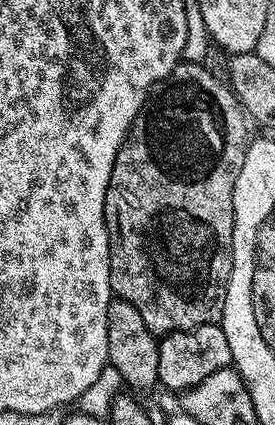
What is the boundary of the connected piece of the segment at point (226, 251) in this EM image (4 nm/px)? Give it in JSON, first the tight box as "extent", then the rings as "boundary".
{"extent":[105,59,247,335],"boundary":[[[189,59],[182,60],[174,67],[171,75],[153,88],[149,100],[139,111],[135,123],[125,136],[125,142],[119,147],[119,155],[115,155],[115,167],[111,167],[111,179],[105,196],[105,226],[109,232],[109,282],[114,294],[120,300],[131,303],[143,315],[143,323],[154,335],[164,335],[175,331],[187,331],[204,325],[215,325],[220,322],[227,295],[227,283],[231,279],[233,266],[233,228],[235,227],[235,179],[239,179],[239,170],[243,168],[243,159],[247,148],[245,137],[246,114],[237,101],[237,96],[224,80],[221,81],[209,69]]]}

